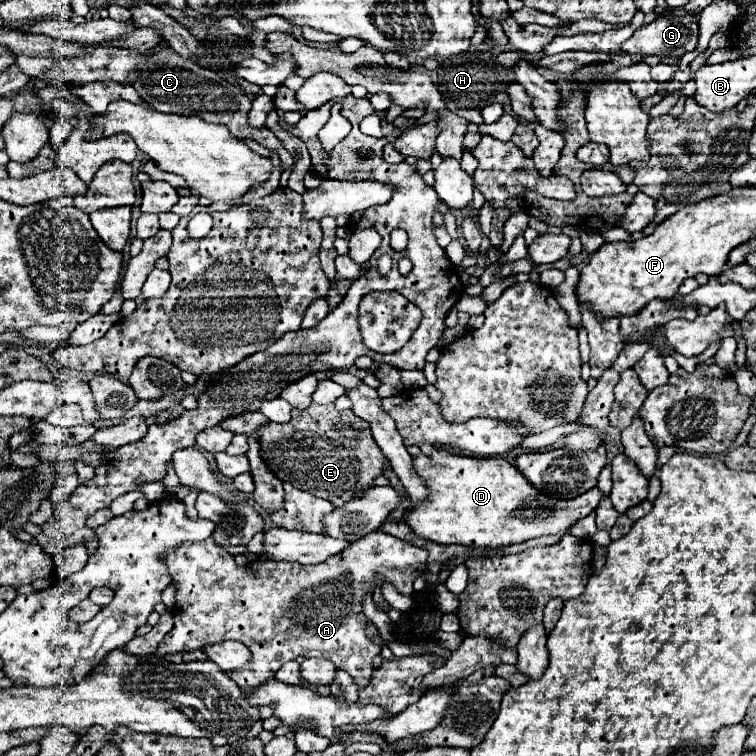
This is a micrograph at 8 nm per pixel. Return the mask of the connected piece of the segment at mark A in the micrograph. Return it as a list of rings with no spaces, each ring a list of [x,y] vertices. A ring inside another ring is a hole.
[[[373,531],[349,545],[349,549],[345,549],[345,553],[339,553],[339,557],[333,555],[319,565],[257,559],[243,567],[237,567],[233,555],[217,547],[213,539],[185,541],[173,551],[167,551],[163,555],[163,563],[167,565],[177,585],[177,601],[173,607],[175,625],[157,647],[155,657],[165,657],[171,653],[183,655],[187,651],[203,649],[225,639],[237,639],[245,643],[253,653],[253,659],[245,669],[229,671],[229,677],[243,689],[249,689],[249,685],[257,685],[257,681],[273,679],[283,663],[299,655],[329,659],[331,663],[335,663],[335,667],[349,671],[359,687],[365,687],[373,671],[373,659],[379,655],[381,645],[367,639],[363,631],[367,619],[361,613],[361,597],[363,593],[367,593],[367,587],[371,587],[371,577],[375,573],[383,575],[385,581],[391,581],[399,593],[411,595],[413,581],[427,569],[427,551],[409,545],[389,533]]]

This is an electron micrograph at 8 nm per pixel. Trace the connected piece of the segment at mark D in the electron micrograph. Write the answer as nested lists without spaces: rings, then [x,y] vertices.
[[[445,449],[433,451],[431,457],[417,455],[413,457],[413,465],[417,465],[417,473],[425,477],[425,483],[429,485],[429,501],[425,505],[417,505],[407,515],[407,525],[423,539],[435,541],[435,543],[459,543],[467,547],[487,547],[487,549],[499,549],[507,545],[525,543],[529,539],[537,539],[543,535],[565,535],[573,523],[587,517],[591,511],[595,511],[599,499],[603,493],[593,487],[587,493],[575,497],[575,499],[553,499],[551,495],[545,495],[537,491],[529,481],[525,481],[525,475],[505,461],[503,457],[463,457],[449,453]]]

